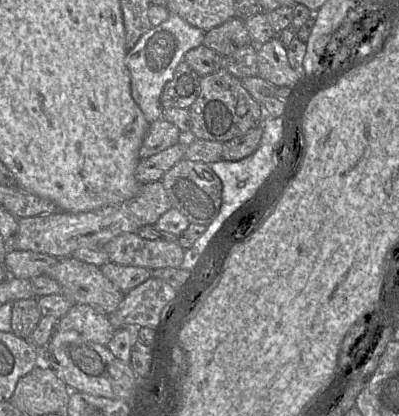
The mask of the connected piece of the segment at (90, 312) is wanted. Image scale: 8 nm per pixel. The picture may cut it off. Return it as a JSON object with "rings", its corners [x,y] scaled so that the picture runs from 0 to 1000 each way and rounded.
{"rings":[[[183,731],[148,767],[138,796],[165,793],[190,793],[208,813],[258,832],[268,832],[291,798],[271,757],[216,731]]]}

